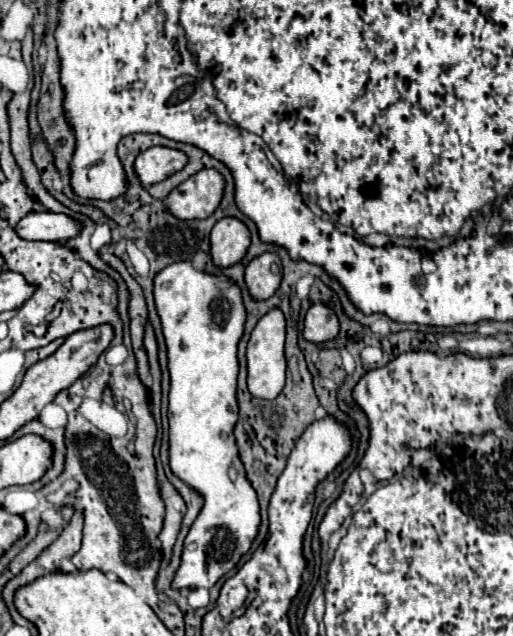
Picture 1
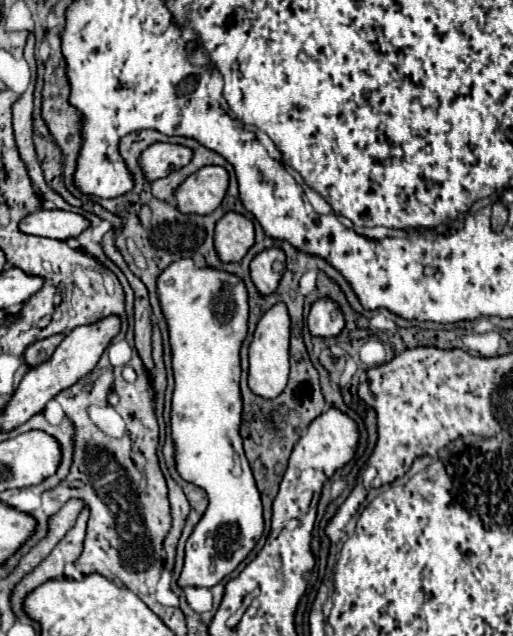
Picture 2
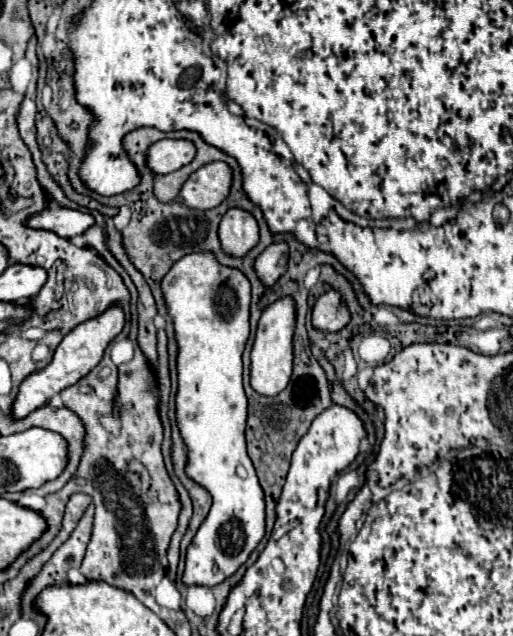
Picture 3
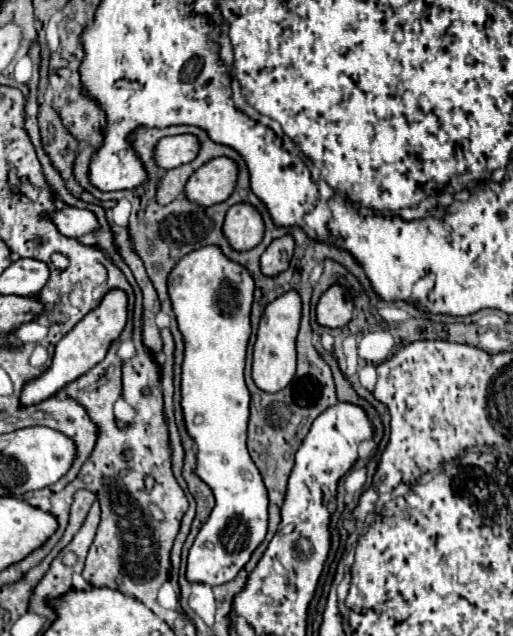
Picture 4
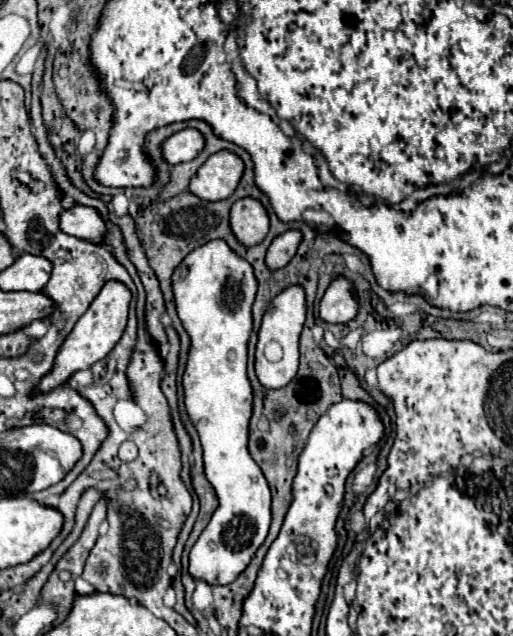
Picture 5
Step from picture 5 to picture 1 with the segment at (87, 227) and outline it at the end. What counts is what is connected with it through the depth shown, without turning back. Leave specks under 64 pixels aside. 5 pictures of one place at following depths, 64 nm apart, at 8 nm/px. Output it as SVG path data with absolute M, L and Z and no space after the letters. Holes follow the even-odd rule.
M30 212L26 214L16 232L24 240L50 240L50 242L68 242L80 234L82 224L68 214L56 212Z

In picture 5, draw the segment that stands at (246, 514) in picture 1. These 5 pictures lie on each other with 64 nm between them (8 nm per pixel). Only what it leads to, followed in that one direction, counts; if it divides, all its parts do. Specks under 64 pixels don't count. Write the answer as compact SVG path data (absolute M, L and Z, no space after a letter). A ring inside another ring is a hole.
M210 240L182 260L172 274L172 286L178 316L192 340L184 372L184 404L200 434L206 478L220 500L210 524L190 552L188 572L208 584L230 584L246 570L266 540L272 522L270 486L248 452L252 386L246 374L246 348L258 280L252 266L224 240Z

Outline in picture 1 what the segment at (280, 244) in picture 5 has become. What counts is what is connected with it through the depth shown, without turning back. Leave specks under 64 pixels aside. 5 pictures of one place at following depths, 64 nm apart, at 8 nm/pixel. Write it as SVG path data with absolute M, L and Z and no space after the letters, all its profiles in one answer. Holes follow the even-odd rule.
M264 252L246 266L246 284L254 300L270 298L282 280L282 262L276 252Z

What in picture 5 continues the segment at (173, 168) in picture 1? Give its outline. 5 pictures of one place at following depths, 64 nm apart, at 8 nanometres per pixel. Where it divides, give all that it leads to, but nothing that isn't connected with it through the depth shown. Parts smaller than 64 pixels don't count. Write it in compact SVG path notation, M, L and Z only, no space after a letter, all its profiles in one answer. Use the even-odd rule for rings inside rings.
M184 128L184 130L172 134L162 144L162 152L164 152L164 158L168 160L168 164L174 166L178 162L194 160L204 150L204 144L206 144L206 140L200 130Z

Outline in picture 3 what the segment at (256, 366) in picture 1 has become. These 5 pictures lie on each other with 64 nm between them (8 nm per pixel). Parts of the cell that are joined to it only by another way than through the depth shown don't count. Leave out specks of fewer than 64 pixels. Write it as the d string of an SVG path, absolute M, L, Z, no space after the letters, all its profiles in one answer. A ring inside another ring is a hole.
M290 296L276 300L270 304L264 314L260 316L256 340L252 346L252 372L250 372L250 384L258 394L264 396L276 396L282 392L290 378L292 378L292 366L294 366L294 350L292 350L292 338L296 330L296 304Z

